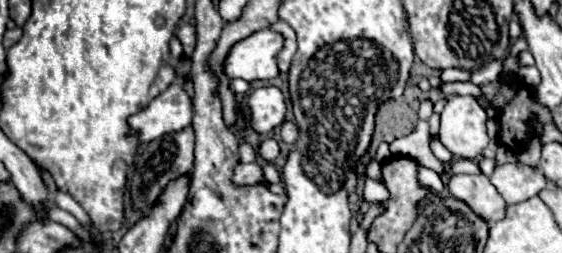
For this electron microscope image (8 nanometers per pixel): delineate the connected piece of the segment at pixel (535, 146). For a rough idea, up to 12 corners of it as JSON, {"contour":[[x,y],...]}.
{"contour":[[538,137],[530,140],[518,159],[536,167],[541,157],[542,145]]}

